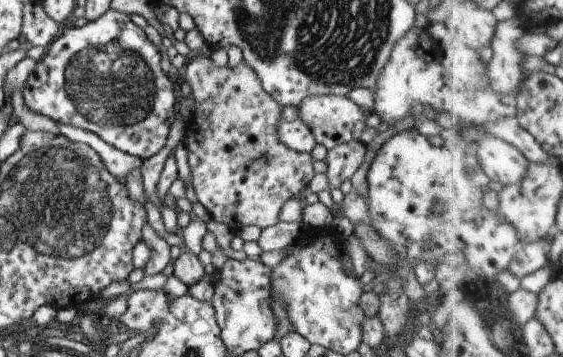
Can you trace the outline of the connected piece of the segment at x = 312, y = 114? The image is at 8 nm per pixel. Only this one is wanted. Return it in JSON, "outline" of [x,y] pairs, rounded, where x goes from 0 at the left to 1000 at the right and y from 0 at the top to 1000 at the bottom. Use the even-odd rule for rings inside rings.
{"outline":[[[581,263],[545,272],[529,305],[529,333],[549,350],[563,403],[577,406],[583,420],[611,401],[638,395],[641,373],[654,356],[650,317],[618,269]]]}

